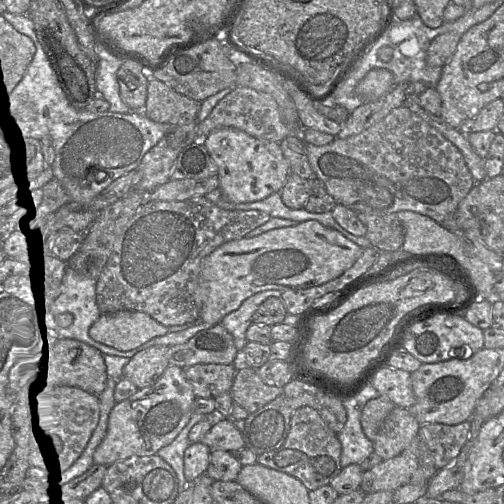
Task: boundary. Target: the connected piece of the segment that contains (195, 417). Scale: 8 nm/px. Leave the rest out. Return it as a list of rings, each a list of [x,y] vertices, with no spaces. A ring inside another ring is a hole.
[[[193,413],[187,425],[180,431],[177,437],[168,445],[162,447],[156,454],[164,459],[175,471],[178,478],[178,494],[184,491],[187,481],[184,476],[184,452],[191,444],[188,435],[192,427],[204,420],[203,414]]]

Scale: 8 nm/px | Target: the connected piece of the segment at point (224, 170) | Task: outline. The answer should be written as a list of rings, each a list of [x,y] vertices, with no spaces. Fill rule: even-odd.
[[[236,128],[212,131],[204,146],[217,166],[219,189],[234,203],[255,202],[280,192],[290,174],[279,143],[257,139]]]

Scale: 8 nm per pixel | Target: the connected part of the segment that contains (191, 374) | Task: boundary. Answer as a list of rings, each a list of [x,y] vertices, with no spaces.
[[[196,364],[185,369],[185,376],[198,398],[213,398],[231,390],[237,368],[233,364]]]

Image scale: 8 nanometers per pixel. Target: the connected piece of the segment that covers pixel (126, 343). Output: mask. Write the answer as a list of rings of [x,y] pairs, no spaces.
[[[129,310],[101,314],[89,329],[92,339],[121,351],[137,348],[168,332],[167,326],[147,313]]]

